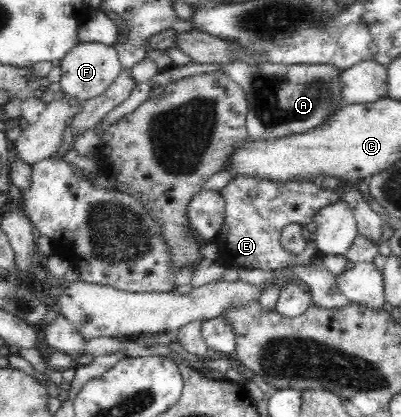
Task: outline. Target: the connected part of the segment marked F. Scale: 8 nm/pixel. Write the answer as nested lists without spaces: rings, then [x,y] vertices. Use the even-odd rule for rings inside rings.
[[[79,43],[58,64],[61,67],[60,91],[81,103],[105,93],[122,72],[118,52],[113,46],[101,43]]]

